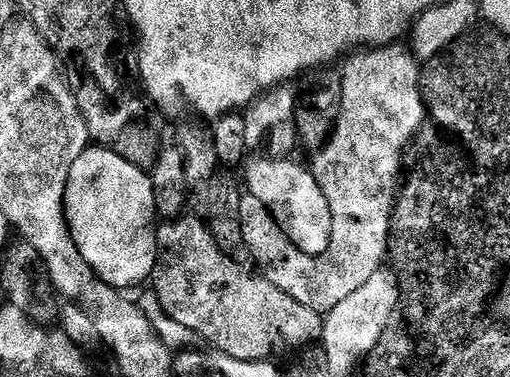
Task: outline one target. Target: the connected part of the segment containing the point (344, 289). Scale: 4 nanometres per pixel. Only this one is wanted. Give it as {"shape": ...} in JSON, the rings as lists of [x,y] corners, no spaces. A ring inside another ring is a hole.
{"shape":[[[406,44],[352,52],[342,62],[341,72],[340,116],[331,137],[314,152],[315,162],[309,165],[333,215],[333,235],[326,251],[316,257],[305,255],[281,231],[261,199],[241,197],[241,223],[252,262],[259,264],[262,276],[285,291],[289,299],[297,299],[297,303],[324,315],[384,268],[391,216],[404,172],[403,152],[408,152],[427,115],[419,86],[421,65]]]}

